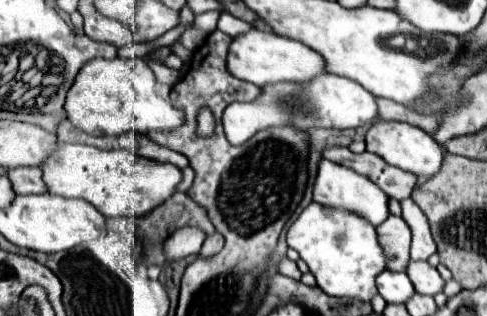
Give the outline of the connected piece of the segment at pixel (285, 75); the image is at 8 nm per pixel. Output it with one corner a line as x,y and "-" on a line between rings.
255,28
233,38
229,46
229,54
227,54
227,70
235,78
251,82
259,88
271,82
305,82
325,72
323,58
309,46
293,38
285,38
273,32
261,32

